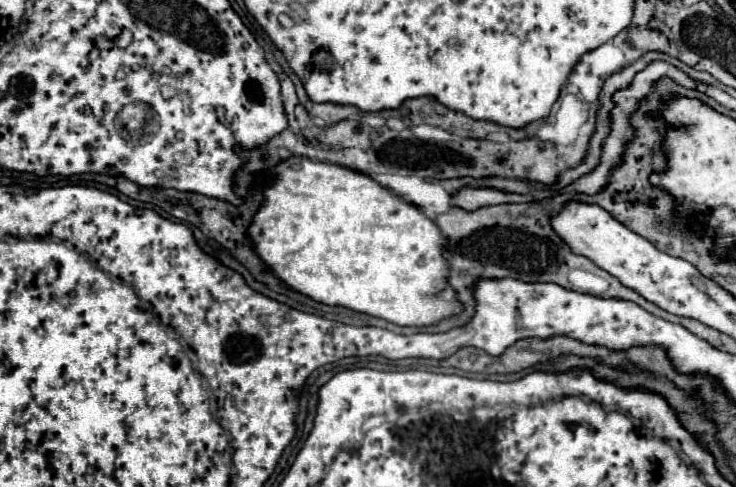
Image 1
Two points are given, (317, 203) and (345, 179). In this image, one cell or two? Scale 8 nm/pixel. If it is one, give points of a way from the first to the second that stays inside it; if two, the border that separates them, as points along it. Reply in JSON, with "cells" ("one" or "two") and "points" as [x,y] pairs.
{"cells":"one","points":[[327,191]]}

